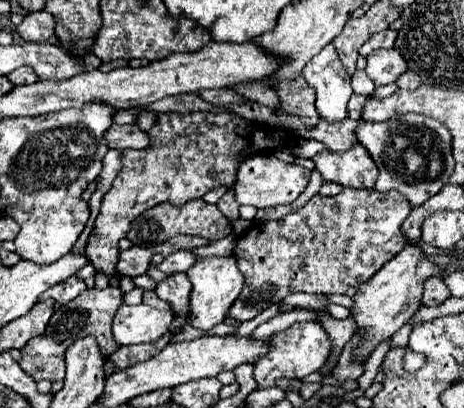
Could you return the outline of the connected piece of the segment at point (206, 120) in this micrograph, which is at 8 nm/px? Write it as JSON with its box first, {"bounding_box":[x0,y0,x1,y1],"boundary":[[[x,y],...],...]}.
{"bounding_box":[84,113,292,279],"boundary":[[[158,113],[156,125],[148,131],[150,147],[140,151],[122,151],[122,169],[118,171],[110,191],[104,195],[100,215],[94,221],[92,235],[84,249],[88,263],[94,265],[96,273],[104,273],[110,279],[118,275],[116,263],[120,257],[118,241],[130,231],[130,223],[146,209],[158,203],[184,205],[186,201],[198,199],[214,187],[232,187],[240,163],[258,153],[272,153],[276,141],[292,139],[290,127],[286,125],[264,125],[248,121],[234,113]]]}

